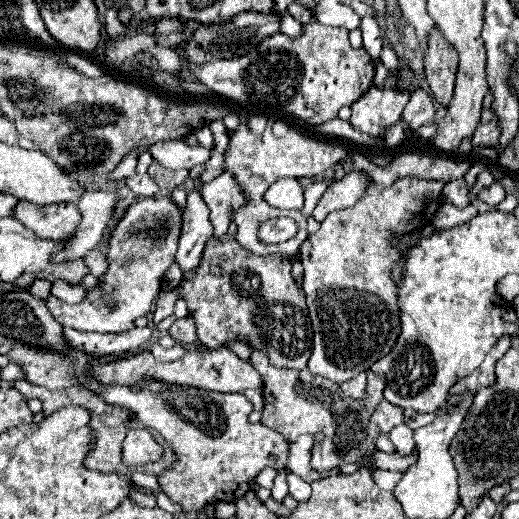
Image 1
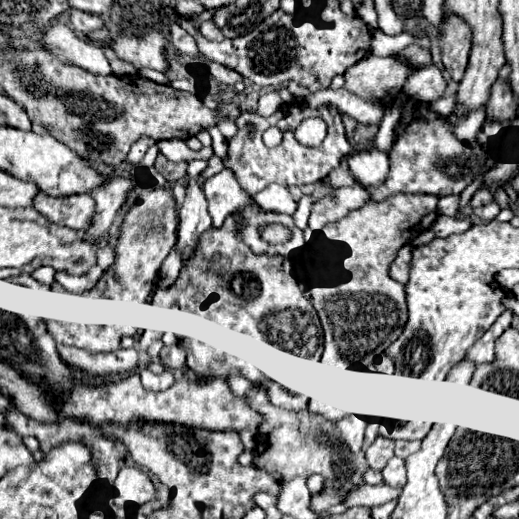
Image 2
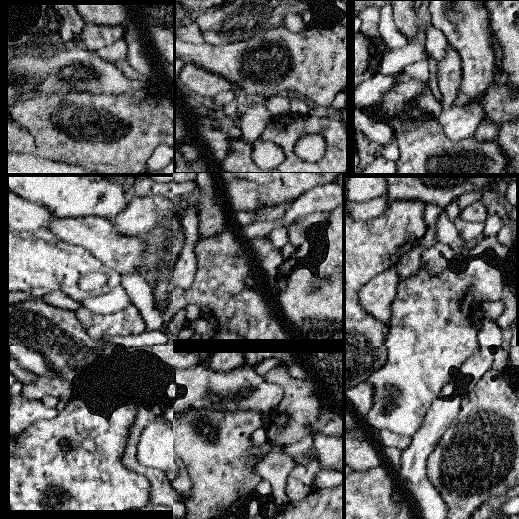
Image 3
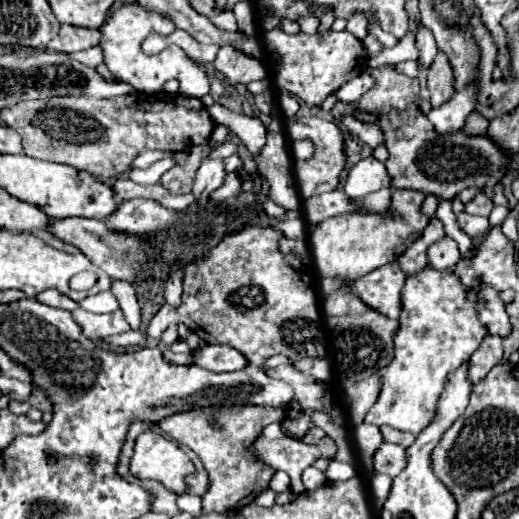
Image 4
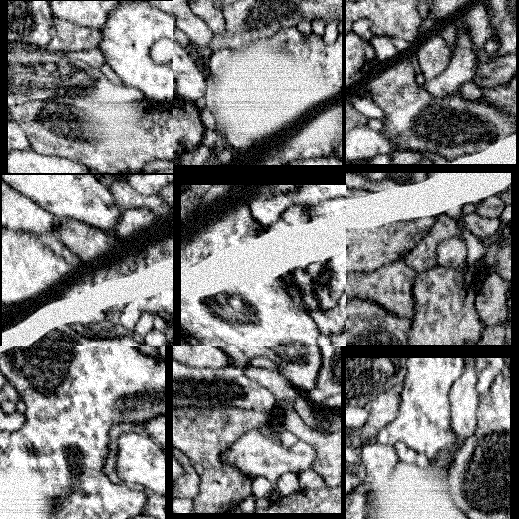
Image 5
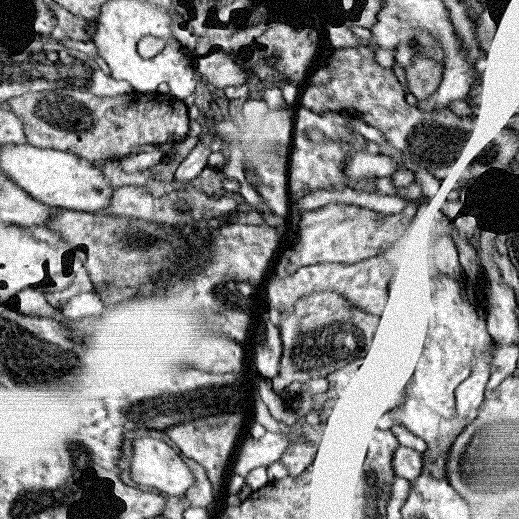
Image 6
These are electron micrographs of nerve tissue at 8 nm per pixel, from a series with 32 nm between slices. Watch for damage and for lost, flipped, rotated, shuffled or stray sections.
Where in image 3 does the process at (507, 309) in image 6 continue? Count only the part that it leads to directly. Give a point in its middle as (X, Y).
(490, 336)

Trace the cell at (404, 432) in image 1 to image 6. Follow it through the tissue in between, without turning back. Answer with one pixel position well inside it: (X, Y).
(408, 464)

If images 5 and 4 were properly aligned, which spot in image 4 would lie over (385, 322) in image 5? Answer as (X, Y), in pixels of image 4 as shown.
(371, 324)

